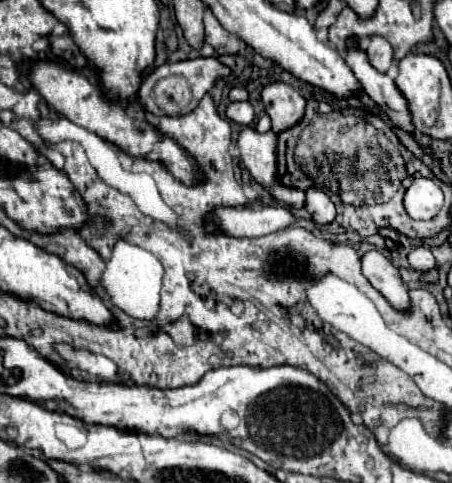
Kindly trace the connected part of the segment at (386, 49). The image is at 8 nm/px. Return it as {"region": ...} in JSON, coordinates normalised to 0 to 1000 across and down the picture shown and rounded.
{"region":[[[841,75],[819,79],[819,95],[814,95],[810,112],[814,112],[819,133],[836,149],[858,149],[867,120],[872,120],[872,104],[867,104],[867,91],[854,79],[841,79]]]}

